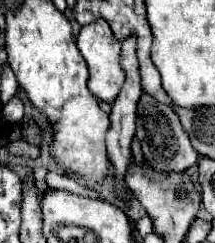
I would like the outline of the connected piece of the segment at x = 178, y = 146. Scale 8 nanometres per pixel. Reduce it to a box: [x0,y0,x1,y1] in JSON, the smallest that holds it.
[137,93,199,171]

